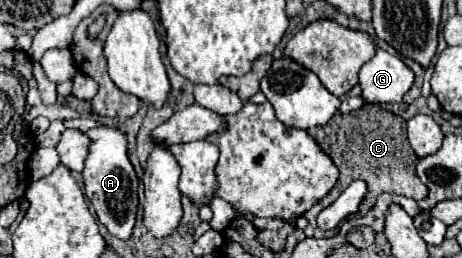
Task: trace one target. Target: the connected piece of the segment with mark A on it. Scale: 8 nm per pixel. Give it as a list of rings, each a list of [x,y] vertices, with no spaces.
[[[105,125],[87,131],[87,135],[93,139],[89,157],[85,161],[83,177],[85,177],[85,189],[87,199],[95,207],[97,219],[107,227],[107,231],[123,241],[131,237],[133,225],[135,225],[135,213],[137,213],[137,175],[135,169],[127,157],[127,141],[125,133],[119,131],[119,127]]]

